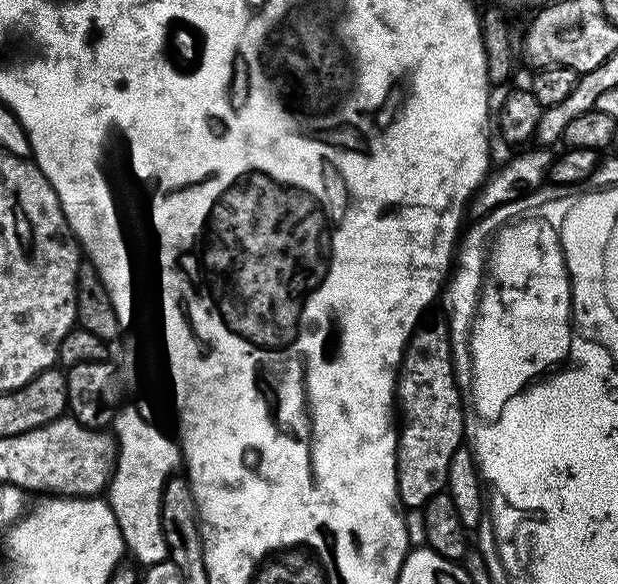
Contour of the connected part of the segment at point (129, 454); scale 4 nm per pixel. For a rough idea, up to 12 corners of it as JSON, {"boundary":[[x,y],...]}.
{"boundary":[[133,403],[111,429],[107,486],[126,550],[141,567],[169,555],[165,484],[181,450]]}

